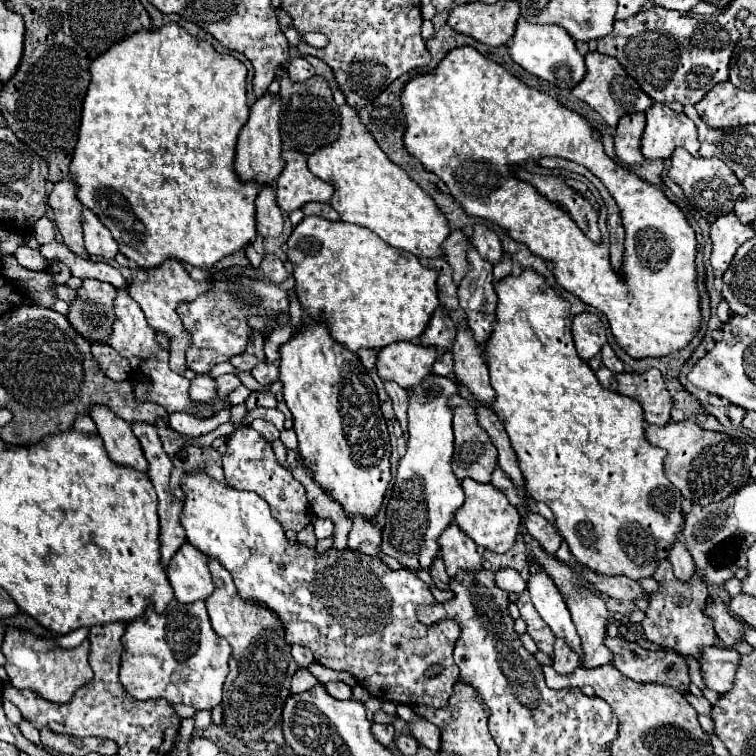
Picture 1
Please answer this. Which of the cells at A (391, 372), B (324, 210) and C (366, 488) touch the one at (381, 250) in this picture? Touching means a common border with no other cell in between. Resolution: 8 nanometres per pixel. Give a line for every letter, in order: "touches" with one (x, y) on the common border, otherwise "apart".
A: touches (396, 342)
B: touches (322, 217)
C: touches (331, 336)

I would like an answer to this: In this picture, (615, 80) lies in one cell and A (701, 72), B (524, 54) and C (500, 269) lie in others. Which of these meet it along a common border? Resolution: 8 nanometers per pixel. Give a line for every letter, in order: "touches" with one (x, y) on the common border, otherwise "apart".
A: touches (627, 73)
B: touches (583, 75)
C: apart

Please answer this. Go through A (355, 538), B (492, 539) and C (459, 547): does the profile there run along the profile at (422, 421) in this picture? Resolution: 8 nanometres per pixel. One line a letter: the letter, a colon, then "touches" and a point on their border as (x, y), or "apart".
A: touches (380, 542)
B: touches (462, 502)
C: touches (439, 537)

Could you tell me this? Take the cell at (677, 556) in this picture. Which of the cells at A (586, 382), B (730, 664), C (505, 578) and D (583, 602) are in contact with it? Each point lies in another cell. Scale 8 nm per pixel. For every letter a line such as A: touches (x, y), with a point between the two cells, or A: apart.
A: touches (669, 548)
B: apart
C: apart
D: apart

